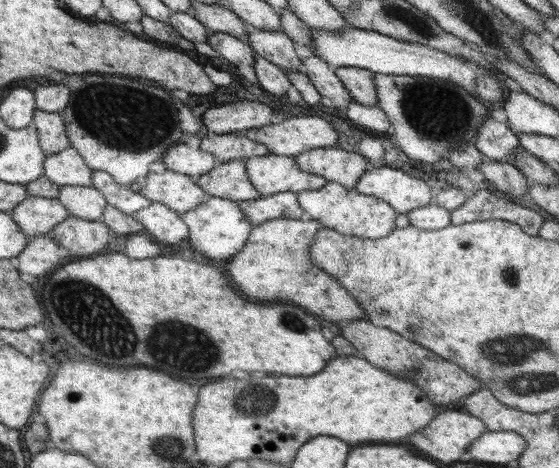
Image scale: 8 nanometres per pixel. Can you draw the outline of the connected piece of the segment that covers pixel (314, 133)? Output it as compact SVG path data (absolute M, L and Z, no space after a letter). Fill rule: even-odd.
M305 112L302 118L248 129L244 134L267 146L272 154L285 157L295 157L306 150L334 148L338 140L338 133L330 122Z

